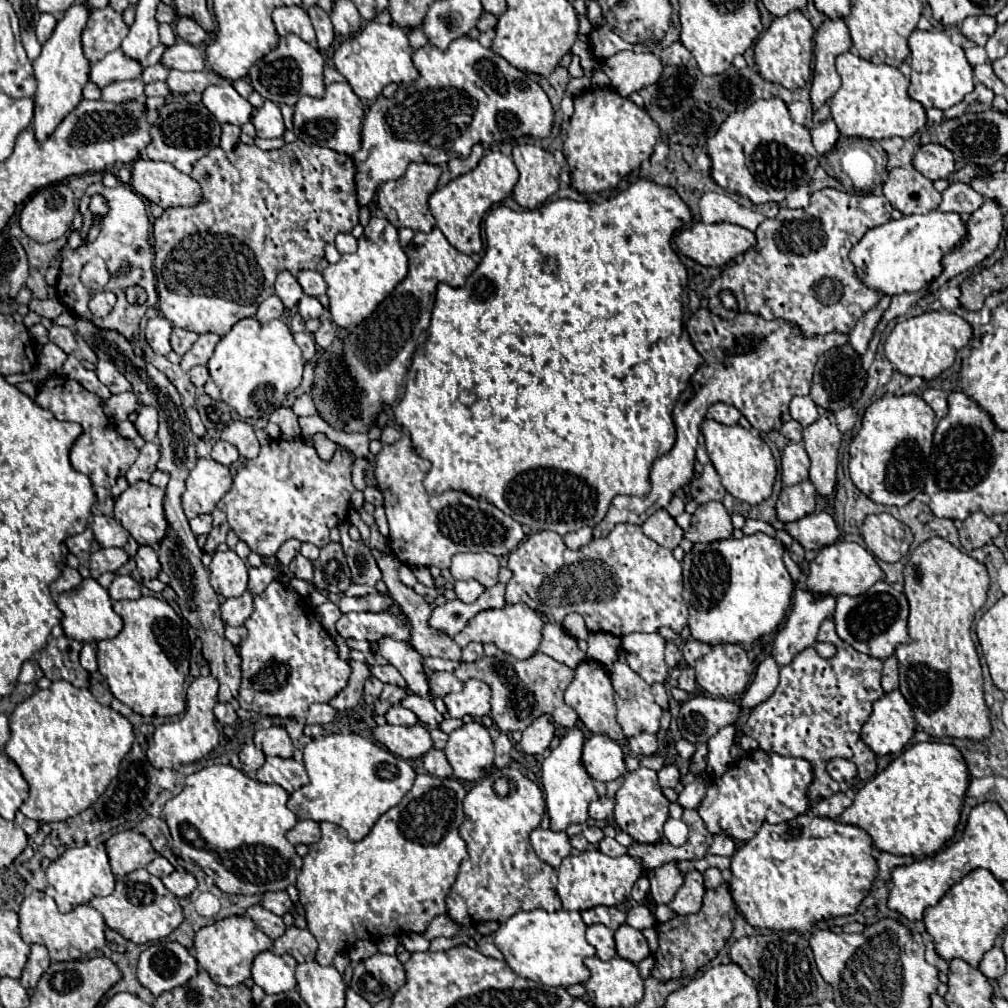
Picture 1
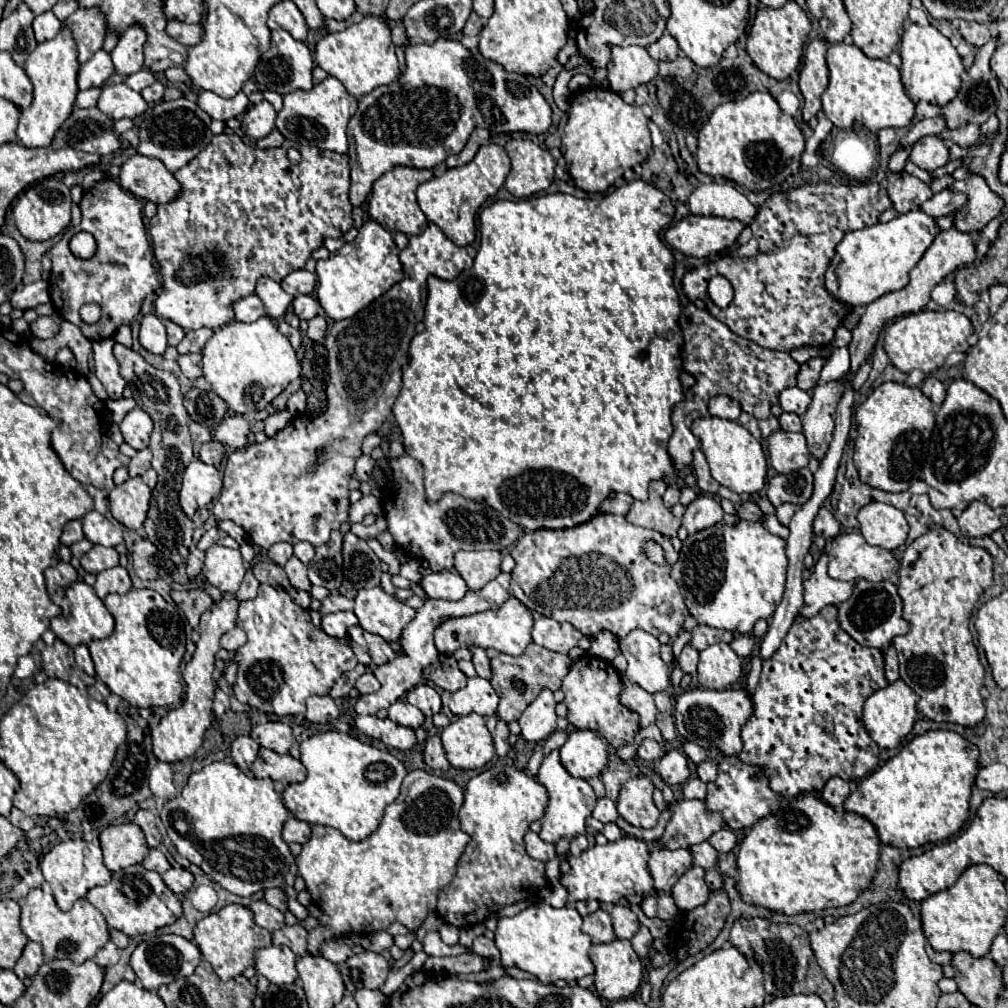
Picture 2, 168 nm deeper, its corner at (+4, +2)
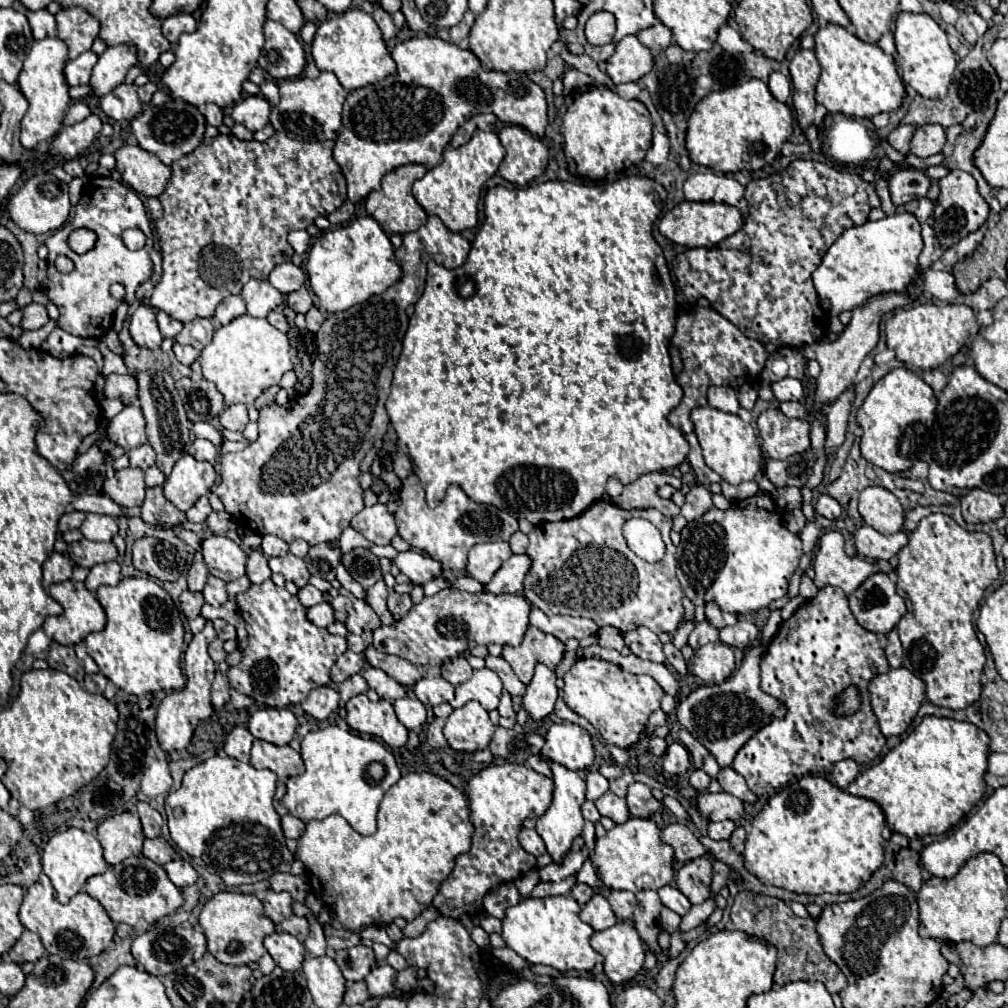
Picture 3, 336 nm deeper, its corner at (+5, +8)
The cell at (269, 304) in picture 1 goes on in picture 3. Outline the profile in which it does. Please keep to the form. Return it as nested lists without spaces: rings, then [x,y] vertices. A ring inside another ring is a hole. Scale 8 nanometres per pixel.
[[[234,295],[218,305],[214,317],[224,325],[224,323],[230,323],[232,319],[236,319],[244,313],[246,313],[246,301],[242,301],[242,295]]]

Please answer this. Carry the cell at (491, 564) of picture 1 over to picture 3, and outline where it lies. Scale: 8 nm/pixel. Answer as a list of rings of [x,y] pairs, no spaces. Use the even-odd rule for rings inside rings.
[[[498,541],[498,543],[484,543],[484,545],[474,545],[468,551],[468,563],[466,563],[466,573],[480,581],[480,583],[488,583],[494,573],[500,569],[500,565],[504,561],[508,561],[512,557],[512,551],[508,547],[508,543]]]

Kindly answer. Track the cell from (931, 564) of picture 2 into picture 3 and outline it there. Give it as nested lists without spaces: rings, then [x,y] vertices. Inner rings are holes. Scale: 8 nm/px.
[[[936,513],[922,519],[916,531],[910,535],[906,547],[898,553],[898,583],[896,591],[906,601],[908,613],[896,625],[902,647],[904,647],[904,667],[910,669],[918,679],[926,683],[926,699],[936,707],[946,709],[966,709],[980,699],[980,677],[986,663],[984,647],[974,633],[974,609],[978,609],[986,587],[998,577],[996,557],[992,549],[992,539],[986,533],[968,533],[952,517]]]

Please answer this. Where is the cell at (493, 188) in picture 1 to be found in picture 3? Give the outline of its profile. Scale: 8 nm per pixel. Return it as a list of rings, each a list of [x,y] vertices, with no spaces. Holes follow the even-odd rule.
[[[476,131],[466,145],[458,149],[448,147],[444,151],[444,161],[428,169],[428,173],[414,183],[412,193],[416,201],[422,205],[422,209],[428,215],[440,217],[450,231],[462,233],[464,229],[472,229],[478,223],[478,201],[482,187],[492,175],[498,173],[504,155],[506,151],[496,133]]]

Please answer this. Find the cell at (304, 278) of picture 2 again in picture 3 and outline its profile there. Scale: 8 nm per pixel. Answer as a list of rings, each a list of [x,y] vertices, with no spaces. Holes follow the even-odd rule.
[[[282,263],[274,267],[270,273],[270,283],[284,295],[298,291],[306,283],[306,273],[302,267],[296,267],[294,263]]]

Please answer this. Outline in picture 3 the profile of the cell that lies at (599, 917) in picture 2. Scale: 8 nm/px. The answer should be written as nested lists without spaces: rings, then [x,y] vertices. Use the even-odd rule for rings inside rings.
[[[594,895],[580,911],[582,921],[586,921],[594,931],[604,931],[608,927],[614,927],[618,919],[614,917],[610,903],[602,895]]]

